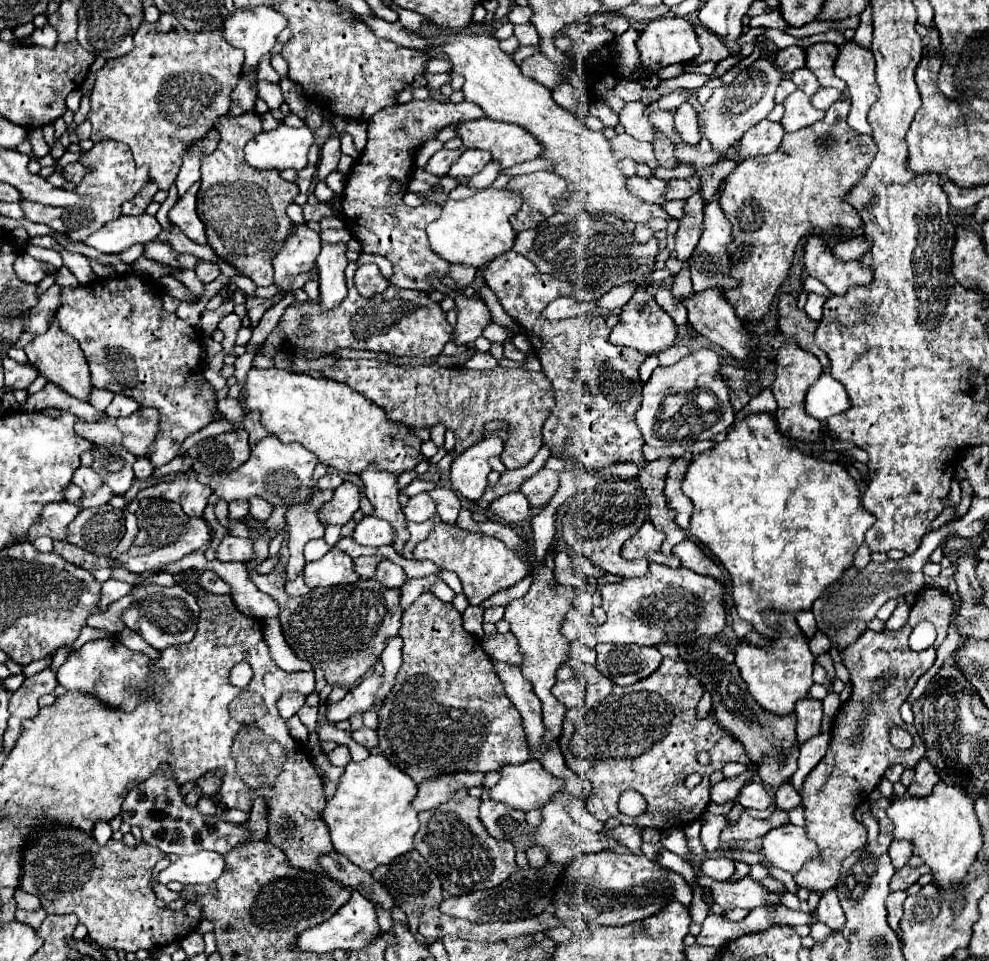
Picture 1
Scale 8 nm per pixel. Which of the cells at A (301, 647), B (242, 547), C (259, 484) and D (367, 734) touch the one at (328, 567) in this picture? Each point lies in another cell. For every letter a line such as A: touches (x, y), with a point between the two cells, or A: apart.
A: touches (333, 586)
B: apart
C: apart
D: apart

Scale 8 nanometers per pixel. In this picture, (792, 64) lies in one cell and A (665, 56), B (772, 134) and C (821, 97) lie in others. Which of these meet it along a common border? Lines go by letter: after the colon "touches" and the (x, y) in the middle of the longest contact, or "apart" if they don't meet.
A: apart
B: apart
C: apart

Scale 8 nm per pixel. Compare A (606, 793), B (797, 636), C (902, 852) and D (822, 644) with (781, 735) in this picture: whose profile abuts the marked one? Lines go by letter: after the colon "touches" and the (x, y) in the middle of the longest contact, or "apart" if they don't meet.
A: touches (735, 736)
B: touches (748, 690)
C: apart
D: apart

